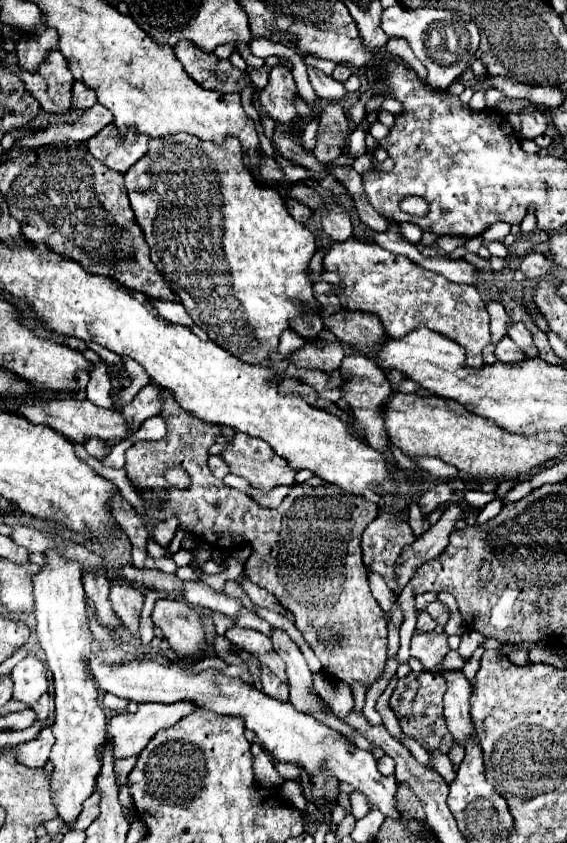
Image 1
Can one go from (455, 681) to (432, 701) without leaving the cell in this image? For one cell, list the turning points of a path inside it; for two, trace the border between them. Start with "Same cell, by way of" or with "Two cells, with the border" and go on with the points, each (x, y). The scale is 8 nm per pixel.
Two cells, with the border (443, 674), (447, 687), (446, 692), (443, 696), (443, 712), (446, 718), (448, 729), (450, 730), (450, 733), (453, 735), (455, 742)

